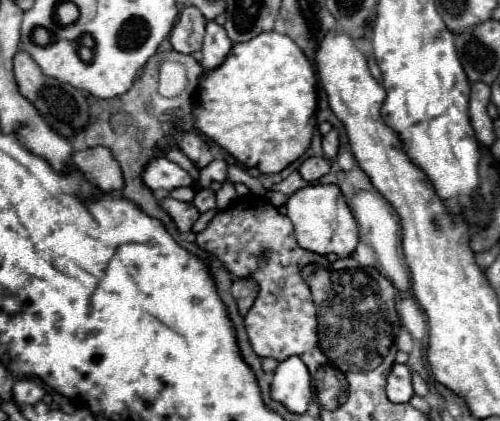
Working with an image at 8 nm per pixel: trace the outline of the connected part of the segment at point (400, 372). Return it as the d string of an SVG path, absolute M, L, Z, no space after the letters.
M395 364L387 376L387 398L391 402L409 402L413 398L411 370L405 364Z

